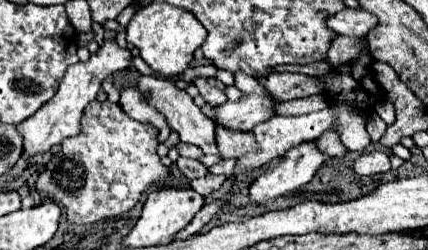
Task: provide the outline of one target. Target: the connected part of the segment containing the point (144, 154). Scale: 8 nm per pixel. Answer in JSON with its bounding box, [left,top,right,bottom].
[36,100,170,224]

